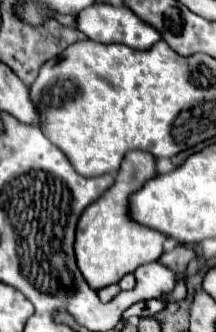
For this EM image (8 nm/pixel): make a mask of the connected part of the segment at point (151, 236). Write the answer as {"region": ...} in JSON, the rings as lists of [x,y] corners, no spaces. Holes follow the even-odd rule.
{"region":[[[133,150],[123,158],[123,164],[117,172],[115,186],[107,190],[99,200],[95,200],[79,218],[77,226],[77,240],[75,240],[75,256],[81,274],[85,276],[87,284],[93,290],[101,290],[105,286],[117,284],[125,274],[133,274],[139,266],[159,260],[163,254],[163,242],[167,240],[165,234],[137,224],[129,216],[129,196],[137,192],[147,180],[157,176],[155,158],[149,152]],[[137,174],[137,184],[135,184]]]}

